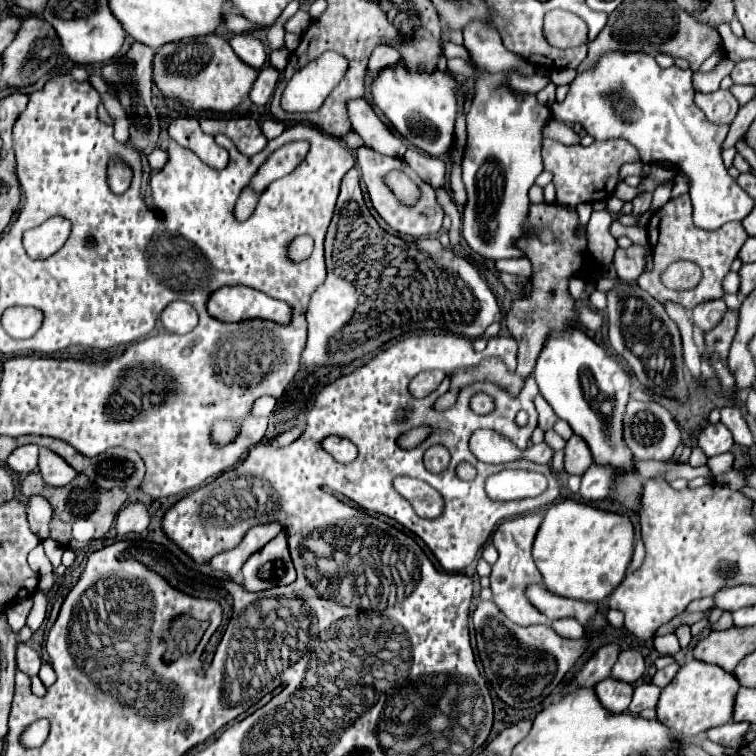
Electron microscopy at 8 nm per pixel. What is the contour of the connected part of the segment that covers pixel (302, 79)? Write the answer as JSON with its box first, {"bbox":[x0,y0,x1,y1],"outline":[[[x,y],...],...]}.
{"bbox":[281,52,347,112],"outline":[[[325,52],[319,60],[313,60],[303,70],[295,72],[287,82],[281,108],[285,112],[311,112],[323,104],[331,94],[331,88],[343,78],[347,70],[347,60],[335,52]]]}

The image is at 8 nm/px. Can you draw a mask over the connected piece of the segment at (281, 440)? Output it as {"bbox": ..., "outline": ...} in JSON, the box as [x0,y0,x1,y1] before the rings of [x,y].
{"bbox":[276,427,302,447],"outline":[[[294,427],[288,431],[283,432],[281,435],[279,434],[276,437],[276,442],[280,447],[283,447],[295,441],[301,434],[302,430],[300,428]]]}

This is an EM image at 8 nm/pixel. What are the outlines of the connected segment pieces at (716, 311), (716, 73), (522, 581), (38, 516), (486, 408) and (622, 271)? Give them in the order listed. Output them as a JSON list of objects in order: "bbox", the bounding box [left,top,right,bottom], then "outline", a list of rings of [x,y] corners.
[{"bbox":[693,300,727,332],"outline":[[[709,300],[707,304],[699,304],[699,308],[693,310],[693,326],[697,326],[701,332],[709,332],[719,324],[723,314],[727,312],[727,306],[723,300]]]},{"bbox":[693,58,733,92],"outline":[[[729,58],[721,60],[711,72],[693,72],[693,90],[695,92],[711,92],[711,90],[717,90],[717,84],[731,72],[733,68],[733,62]]]},{"bbox":[491,512,549,626],"outline":[[[539,512],[523,514],[513,520],[505,520],[493,534],[493,544],[499,550],[499,560],[493,564],[491,572],[491,590],[493,590],[493,602],[499,606],[499,610],[513,620],[519,626],[533,626],[533,624],[547,624],[549,620],[529,604],[525,598],[525,588],[529,584],[539,584],[541,576],[539,570],[535,568],[535,562],[531,558],[531,546],[533,538],[537,534],[537,528],[541,524],[543,516]]]},{"bbox":[27,496,53,540],"outline":[[[33,496],[27,504],[27,518],[29,518],[29,528],[33,534],[39,536],[39,540],[47,540],[49,538],[49,520],[53,516],[53,508],[51,504],[47,504],[47,500]]]},{"bbox":[469,392,495,414],"outline":[[[477,392],[477,394],[473,394],[469,406],[475,414],[491,414],[495,410],[495,400],[491,396],[487,396],[485,392]]]},{"bbox":[613,246,649,280],"outline":[[[631,246],[631,248],[617,248],[613,266],[621,280],[637,280],[645,270],[645,254],[649,248]]]}]

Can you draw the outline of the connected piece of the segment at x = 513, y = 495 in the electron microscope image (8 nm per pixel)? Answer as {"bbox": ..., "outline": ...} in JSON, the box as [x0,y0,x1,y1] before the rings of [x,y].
{"bbox":[485,470,547,500],"outline":[[[503,470],[485,482],[485,492],[491,500],[519,500],[539,496],[547,488],[543,474],[529,470]]]}

